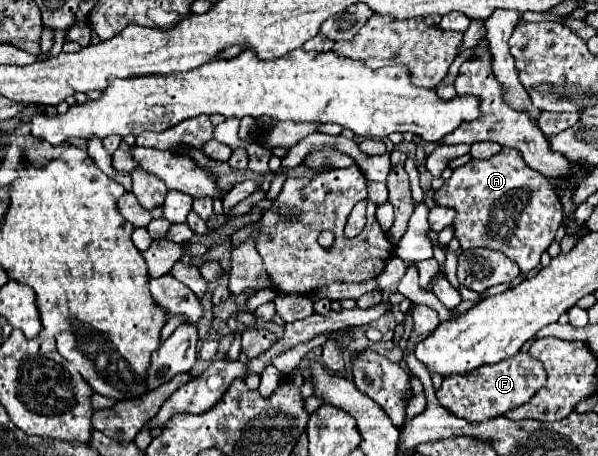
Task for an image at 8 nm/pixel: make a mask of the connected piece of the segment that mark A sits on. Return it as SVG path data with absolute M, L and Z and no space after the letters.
M506 147L492 159L472 159L454 169L452 177L434 191L434 203L456 211L452 227L462 249L488 247L502 251L518 263L522 273L540 263L562 221L562 205L556 189L550 189L550 183L538 177L516 149Z

